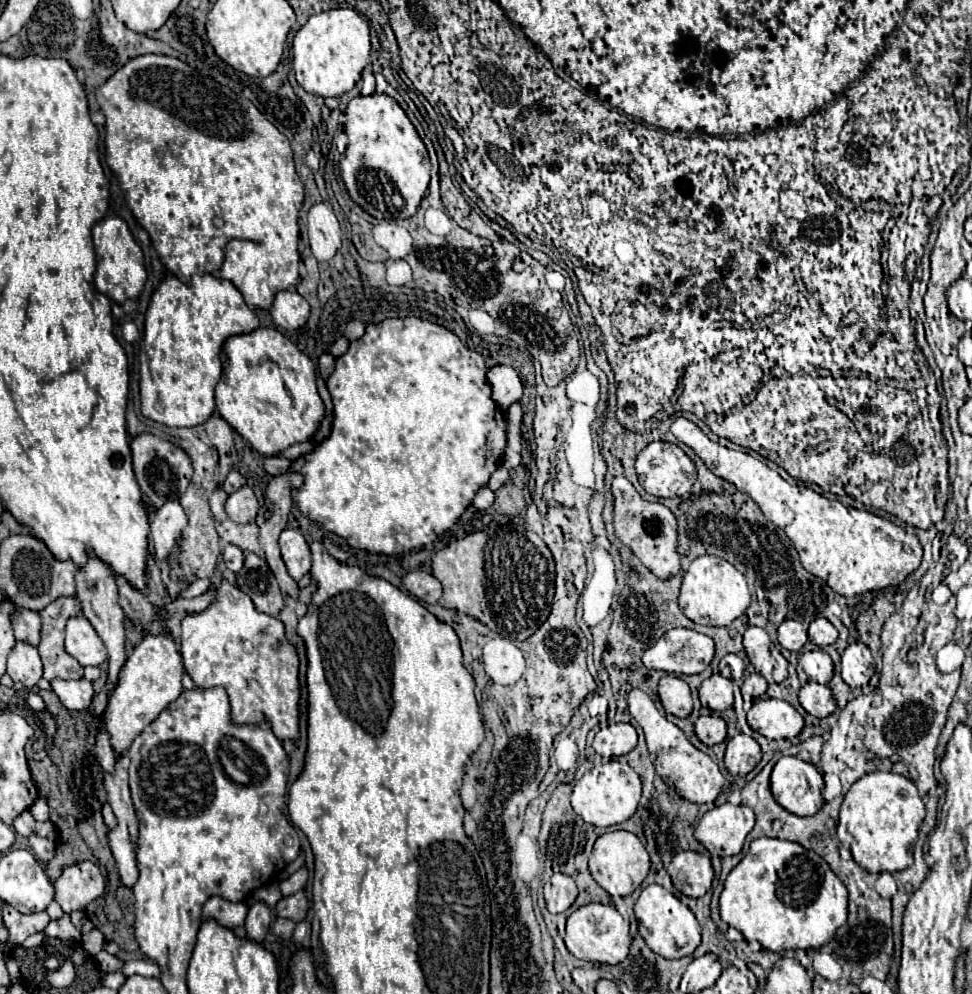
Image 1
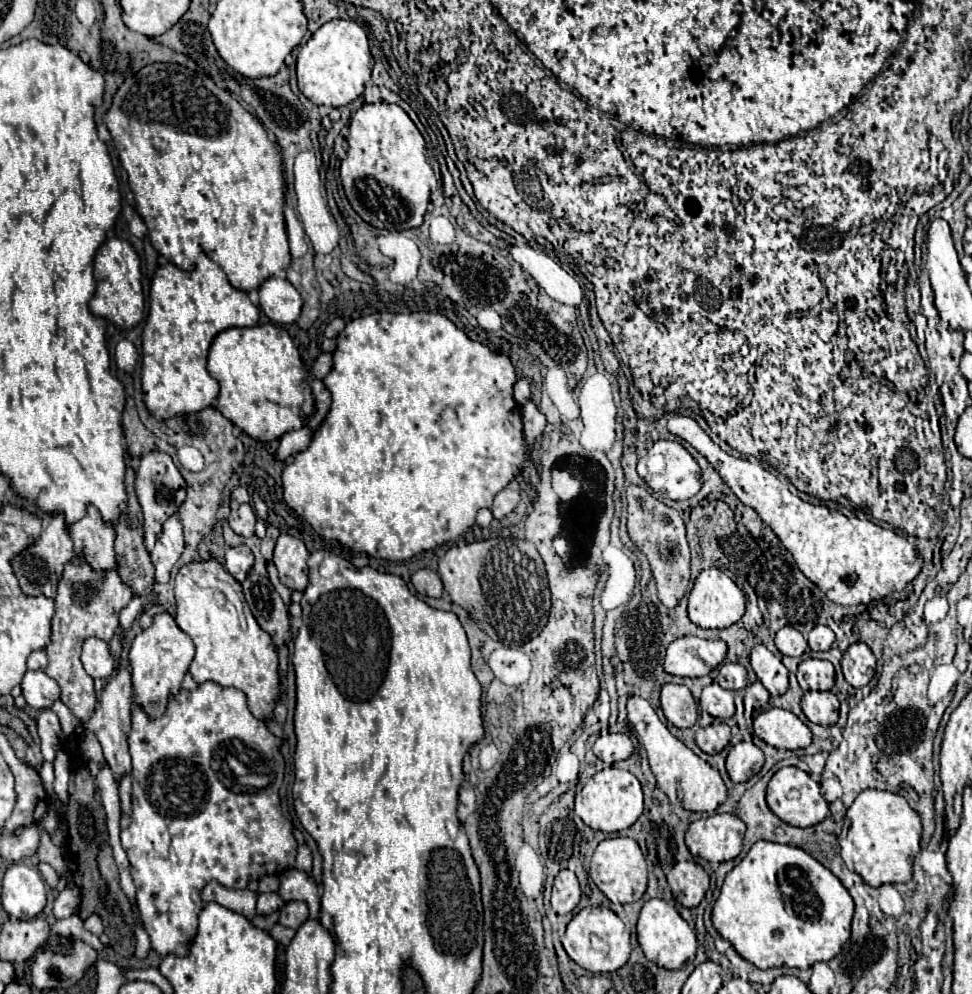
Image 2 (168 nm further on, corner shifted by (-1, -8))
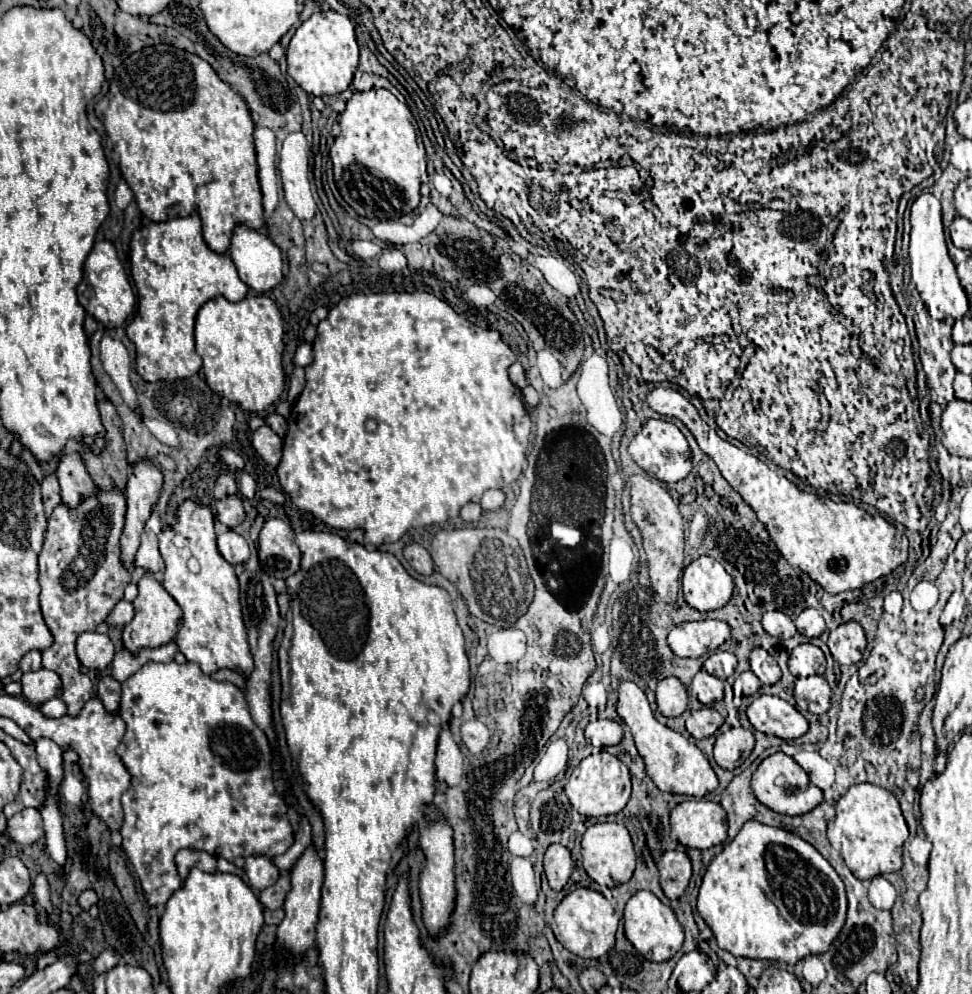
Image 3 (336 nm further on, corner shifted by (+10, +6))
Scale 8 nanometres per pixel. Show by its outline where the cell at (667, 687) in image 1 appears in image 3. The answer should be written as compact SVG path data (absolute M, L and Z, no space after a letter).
M677 678L657 684L657 706L663 716L681 716L687 710L687 690Z

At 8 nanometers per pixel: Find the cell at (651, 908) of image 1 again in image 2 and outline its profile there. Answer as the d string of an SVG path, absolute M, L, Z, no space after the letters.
M660 898L648 900L638 916L638 944L644 950L646 958L666 970L680 970L686 962L692 962L698 950L696 932L688 926L688 922L678 914L674 906Z

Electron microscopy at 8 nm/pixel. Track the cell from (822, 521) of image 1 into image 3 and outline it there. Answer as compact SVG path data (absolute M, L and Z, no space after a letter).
M655 388L647 394L647 404L663 416L679 418L691 430L699 448L713 458L723 478L753 508L783 558L793 568L801 568L829 594L857 590L881 576L887 576L907 560L907 536L899 534L897 528L883 516L873 516L853 504L833 502L829 498L819 498L799 490L791 480L771 470L753 454L747 454L731 442L719 438L717 432L711 430L699 416L695 406L677 390Z

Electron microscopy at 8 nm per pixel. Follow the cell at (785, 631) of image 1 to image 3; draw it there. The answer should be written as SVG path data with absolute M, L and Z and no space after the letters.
M779 610L767 612L763 616L763 628L765 628L767 634L777 636L777 638L791 638L797 632L793 620L787 614L779 612Z

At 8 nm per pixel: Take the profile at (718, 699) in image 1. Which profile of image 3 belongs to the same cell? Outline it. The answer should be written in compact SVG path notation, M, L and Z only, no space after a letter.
M699 670L691 684L691 694L705 706L711 706L719 700L723 700L723 682L705 670Z

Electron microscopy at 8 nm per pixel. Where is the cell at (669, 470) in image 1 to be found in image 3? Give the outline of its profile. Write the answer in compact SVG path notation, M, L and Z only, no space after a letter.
M661 418L647 420L647 424L641 428L641 432L637 432L635 438L631 440L629 454L647 474L651 474L667 484L679 482L691 472L691 448L687 444L687 438L669 420L661 420Z

